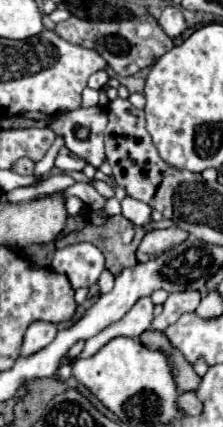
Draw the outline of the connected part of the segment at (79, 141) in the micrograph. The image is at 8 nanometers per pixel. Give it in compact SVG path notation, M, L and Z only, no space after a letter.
M78 107L60 115L22 113L22 117L48 121L48 127L64 139L66 149L86 163L98 167L104 161L104 127L108 123L108 115L102 107Z

